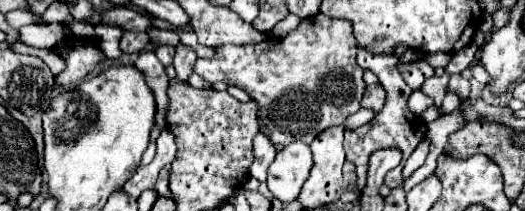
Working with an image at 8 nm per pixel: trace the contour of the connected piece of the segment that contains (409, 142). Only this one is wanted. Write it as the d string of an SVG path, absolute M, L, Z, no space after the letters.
M359 49L357 51L357 63L362 69L371 69L375 75L377 75L380 83L383 85L386 91L385 107L375 115L373 121L357 127L357 129L347 129L345 131L345 151L347 151L347 161L355 163L357 167L357 185L359 189L363 191L365 187L365 179L367 179L367 171L369 166L369 155L375 151L375 149L383 149L383 147L399 147L402 152L401 163L391 171L389 171L385 177L385 184L394 189L401 184L401 169L403 169L409 155L413 153L413 149L425 139L425 133L427 133L427 127L423 123L421 117L409 113L407 109L407 97L411 95L411 87L403 81L401 73L397 71L397 57L395 55L377 55L369 49Z

